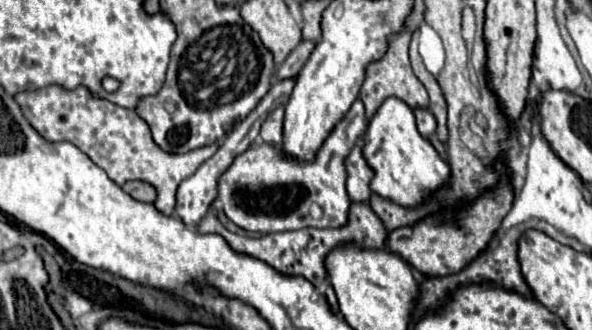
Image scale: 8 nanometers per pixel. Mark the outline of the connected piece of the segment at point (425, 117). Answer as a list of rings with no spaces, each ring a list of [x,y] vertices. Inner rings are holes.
[[[425,109],[425,111],[415,111],[415,117],[417,117],[417,127],[419,127],[419,133],[423,137],[429,137],[435,133],[437,129],[437,121],[433,119],[433,115]]]

